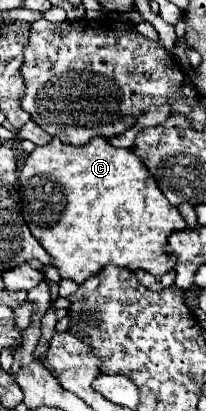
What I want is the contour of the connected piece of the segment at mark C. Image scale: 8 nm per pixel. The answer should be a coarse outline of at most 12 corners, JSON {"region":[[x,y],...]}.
{"region":[[52,139],[22,215],[62,279],[174,269],[186,229],[130,149]]}

